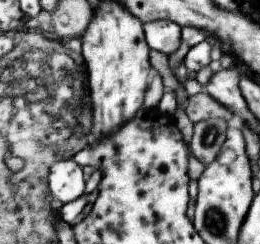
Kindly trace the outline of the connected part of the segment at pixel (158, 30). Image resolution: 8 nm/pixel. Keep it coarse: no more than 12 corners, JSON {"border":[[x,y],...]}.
{"border":[[171,20],[142,25],[149,49],[169,56],[181,27]]}

